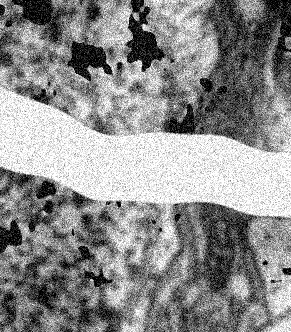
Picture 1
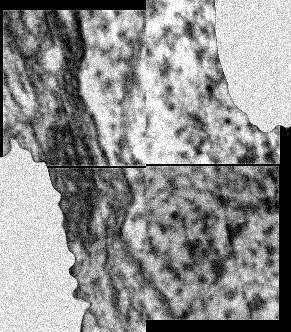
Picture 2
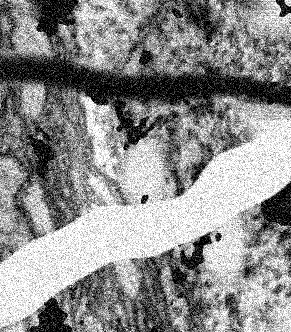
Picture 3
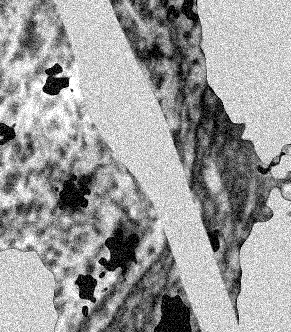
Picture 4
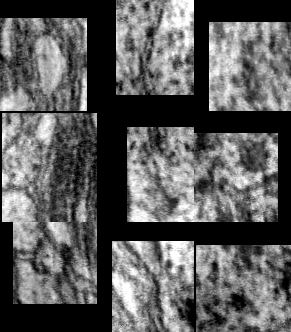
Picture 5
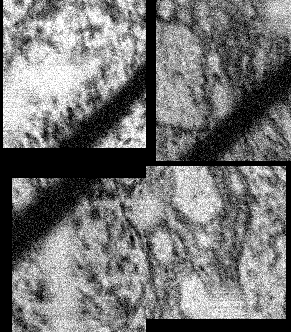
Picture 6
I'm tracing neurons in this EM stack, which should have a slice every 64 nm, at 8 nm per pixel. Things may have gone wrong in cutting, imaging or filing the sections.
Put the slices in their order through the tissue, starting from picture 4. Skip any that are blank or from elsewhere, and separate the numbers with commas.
4, 2, 1, 5, 3, 6

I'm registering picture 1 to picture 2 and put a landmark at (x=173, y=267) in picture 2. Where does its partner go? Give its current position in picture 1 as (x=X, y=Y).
(x=98, y=303)

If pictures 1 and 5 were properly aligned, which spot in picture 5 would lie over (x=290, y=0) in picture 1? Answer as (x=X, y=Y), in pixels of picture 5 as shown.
(x=14, y=69)

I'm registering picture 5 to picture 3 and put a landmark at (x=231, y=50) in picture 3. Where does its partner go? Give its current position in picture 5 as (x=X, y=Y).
(x=245, y=55)

